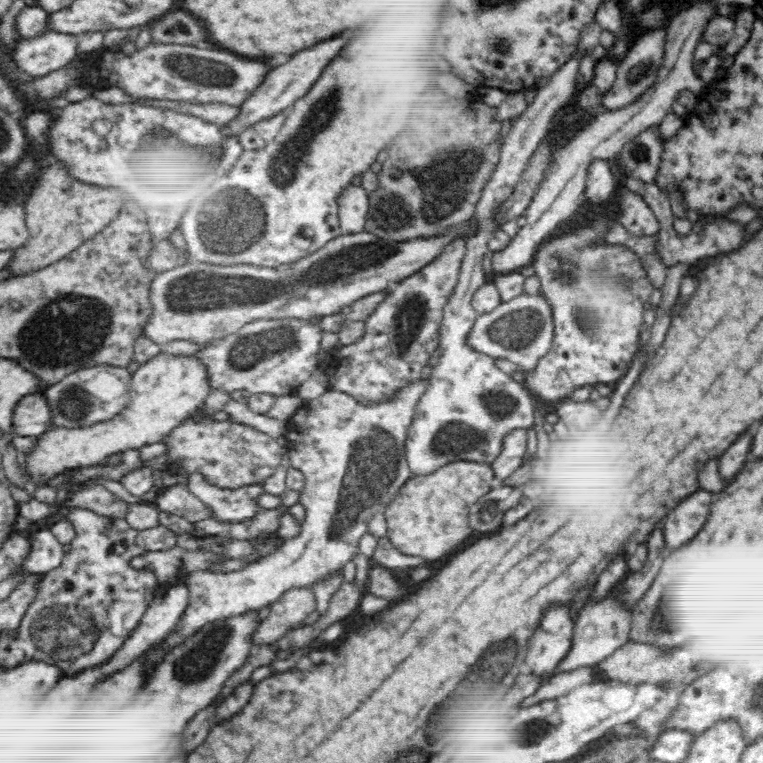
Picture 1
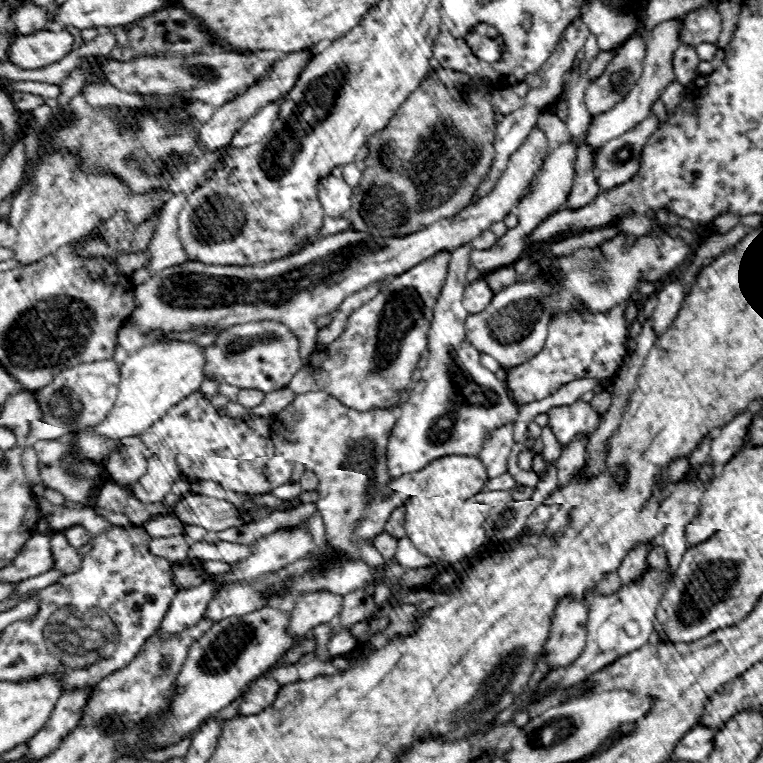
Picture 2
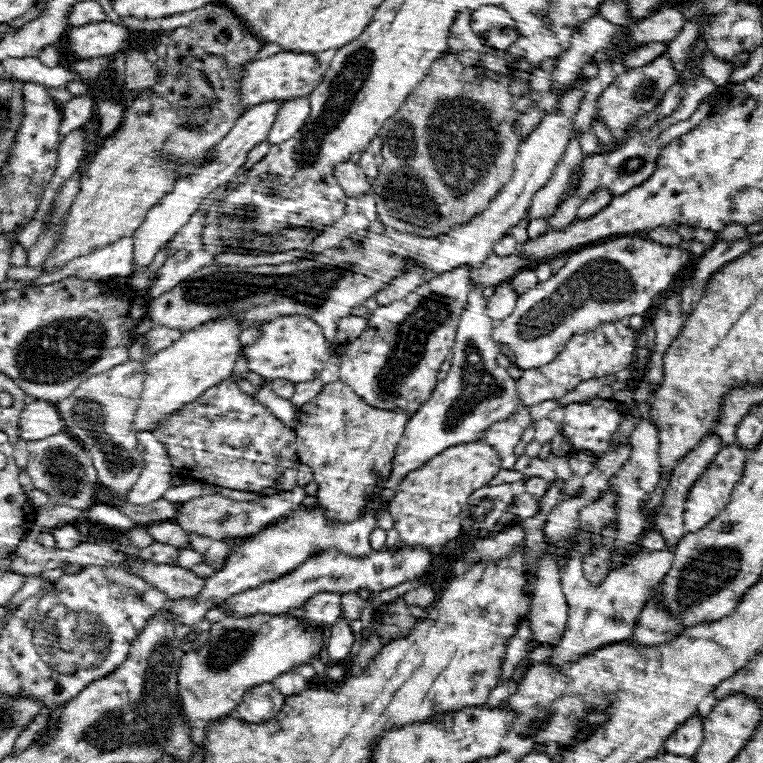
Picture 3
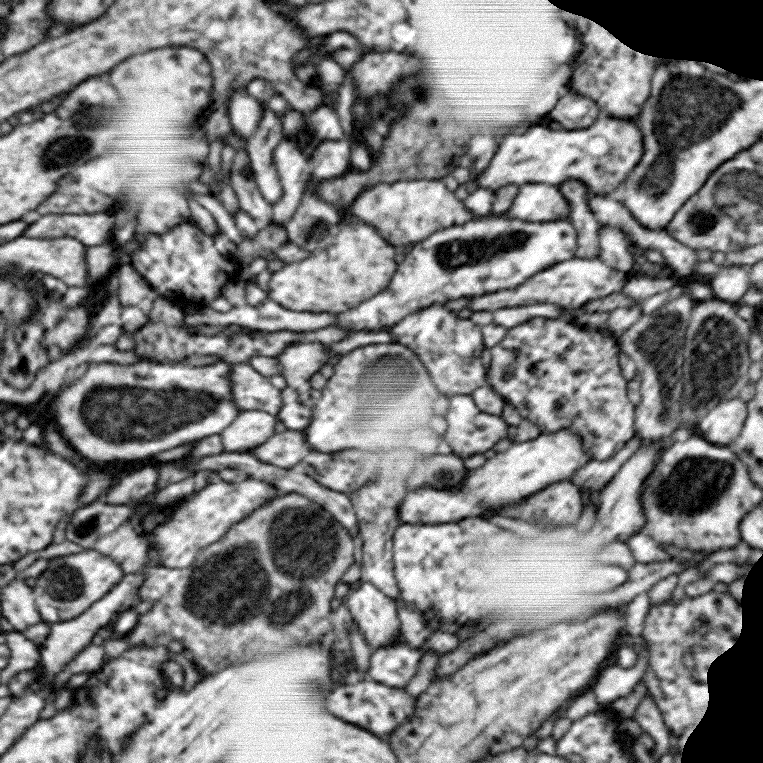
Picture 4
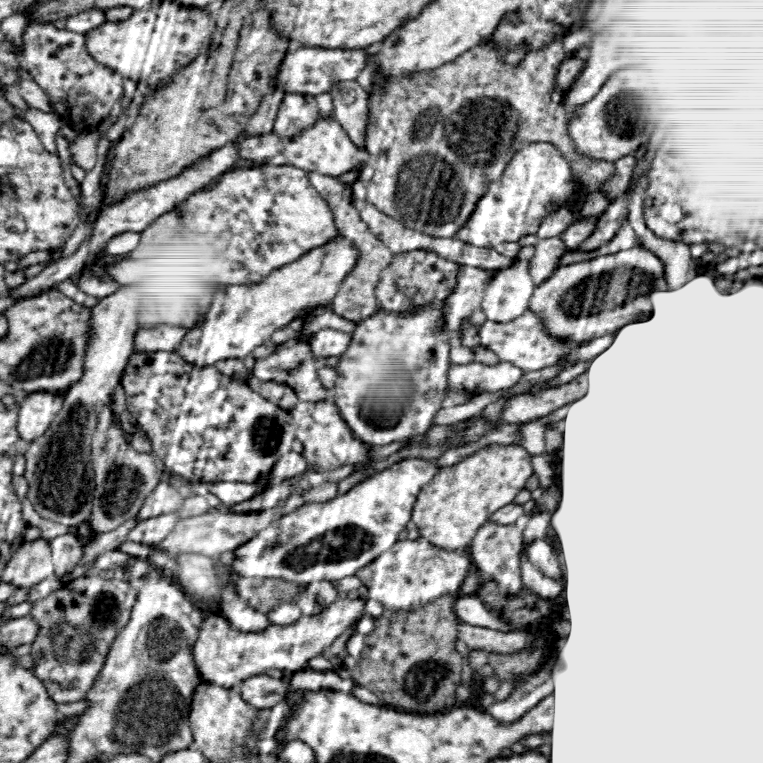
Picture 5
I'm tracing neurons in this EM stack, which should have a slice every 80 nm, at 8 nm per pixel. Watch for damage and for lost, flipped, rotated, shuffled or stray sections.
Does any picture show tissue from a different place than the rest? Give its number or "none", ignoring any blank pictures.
none

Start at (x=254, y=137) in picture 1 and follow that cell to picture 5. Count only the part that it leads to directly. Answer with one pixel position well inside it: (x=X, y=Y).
(x=298, y=113)

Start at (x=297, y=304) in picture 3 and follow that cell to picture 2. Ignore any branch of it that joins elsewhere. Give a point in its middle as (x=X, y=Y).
(x=296, y=290)

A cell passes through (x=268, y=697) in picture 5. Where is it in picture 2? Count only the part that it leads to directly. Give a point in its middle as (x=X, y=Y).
(x=263, y=693)

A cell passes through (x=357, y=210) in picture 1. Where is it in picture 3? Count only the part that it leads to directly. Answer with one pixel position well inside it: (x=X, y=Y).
(x=353, y=180)

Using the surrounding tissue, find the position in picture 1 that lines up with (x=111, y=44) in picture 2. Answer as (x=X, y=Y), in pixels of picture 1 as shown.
(x=126, y=46)

